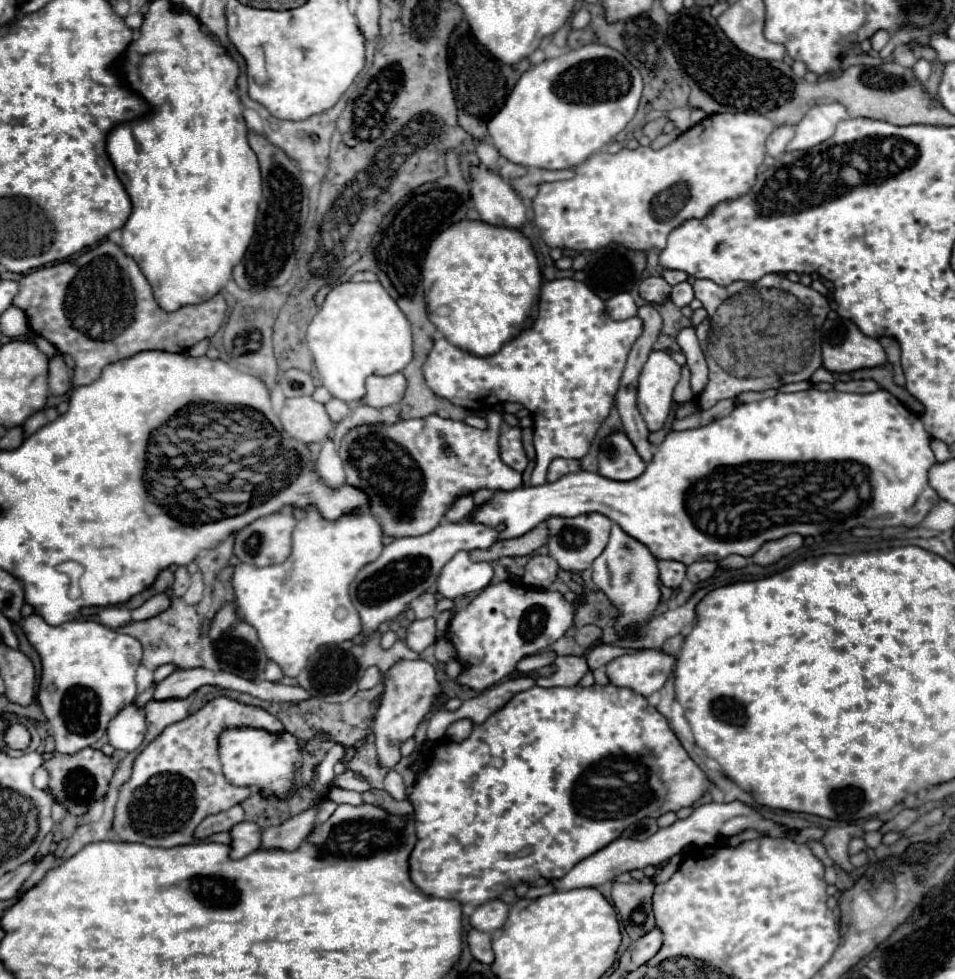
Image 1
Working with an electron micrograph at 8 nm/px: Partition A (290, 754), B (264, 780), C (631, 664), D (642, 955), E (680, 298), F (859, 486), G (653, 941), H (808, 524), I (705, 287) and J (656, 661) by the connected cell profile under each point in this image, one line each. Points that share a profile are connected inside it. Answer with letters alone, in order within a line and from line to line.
A B
C J
D G
E
F H
I

